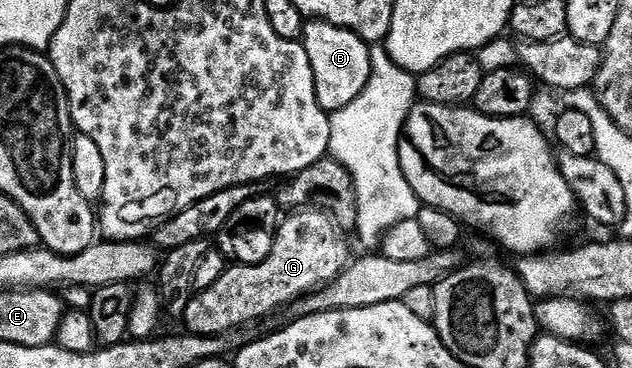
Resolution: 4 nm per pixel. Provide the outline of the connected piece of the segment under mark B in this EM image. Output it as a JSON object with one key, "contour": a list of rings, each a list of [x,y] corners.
{"contour":[[[311,20],[303,25],[301,43],[309,54],[309,62],[313,62],[317,102],[321,102],[327,113],[349,106],[349,102],[353,102],[353,98],[365,90],[371,77],[371,48],[367,41],[349,30],[326,24],[323,20]]]}

